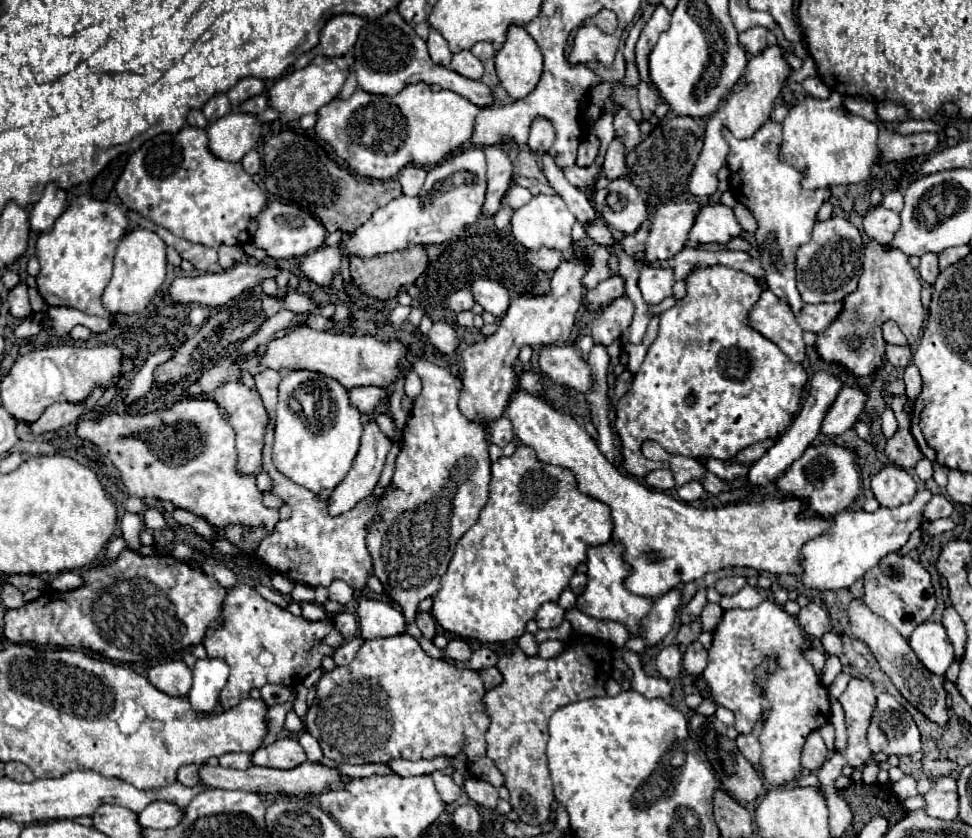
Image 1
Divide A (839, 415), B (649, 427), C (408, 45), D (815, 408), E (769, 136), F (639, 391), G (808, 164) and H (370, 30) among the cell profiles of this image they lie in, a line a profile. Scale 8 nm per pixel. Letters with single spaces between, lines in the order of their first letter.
A
B F
C H
D
E
G

